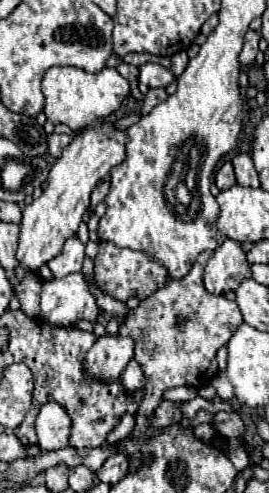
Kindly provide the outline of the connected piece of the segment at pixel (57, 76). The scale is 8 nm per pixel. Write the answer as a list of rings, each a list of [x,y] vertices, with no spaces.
[[[57,66],[47,70],[41,82],[45,94],[43,112],[53,124],[67,124],[73,132],[83,130],[83,126],[93,126],[95,122],[113,114],[129,94],[129,82],[115,70],[103,68],[101,72],[85,72],[75,66]]]

